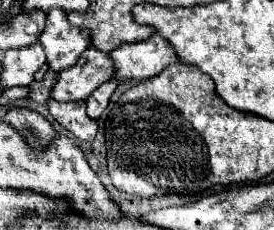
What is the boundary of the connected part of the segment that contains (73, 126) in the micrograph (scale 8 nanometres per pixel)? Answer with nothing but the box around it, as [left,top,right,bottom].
[47,99,97,141]

